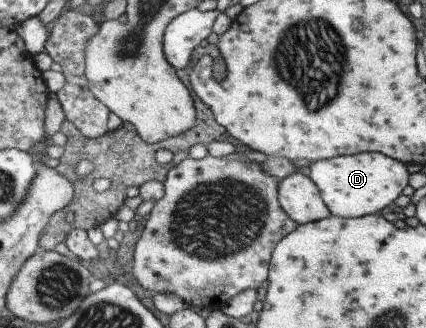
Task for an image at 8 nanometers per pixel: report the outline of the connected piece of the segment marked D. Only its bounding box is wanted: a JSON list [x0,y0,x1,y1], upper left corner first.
[309,152,410,218]

